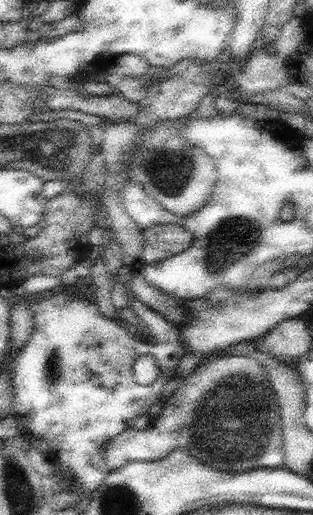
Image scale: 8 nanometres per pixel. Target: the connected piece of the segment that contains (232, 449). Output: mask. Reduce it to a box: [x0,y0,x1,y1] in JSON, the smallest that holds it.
[105,355,284,473]

